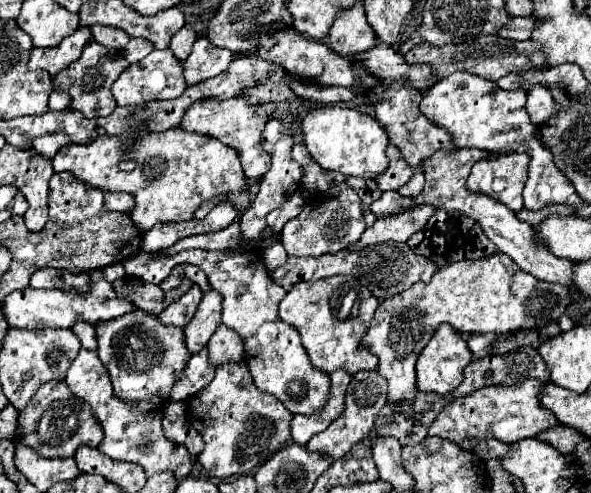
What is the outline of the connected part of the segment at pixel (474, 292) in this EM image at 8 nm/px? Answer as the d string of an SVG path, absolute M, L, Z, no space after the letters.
M494 254L494 256L488 256L488 258L480 258L480 260L462 260L462 262L454 262L454 264L450 264L450 266L446 266L446 268L442 268L442 270L438 270L436 274L434 274L434 280L432 282L428 282L428 284L422 284L422 282L418 282L418 284L414 284L410 290L404 290L402 294L398 294L398 296L394 296L394 298L388 298L388 300L384 300L380 306L378 306L378 310L376 310L376 314L374 314L374 320L370 322L370 328L368 328L368 332L366 332L366 336L364 336L364 344L380 358L380 362L378 362L378 374L380 376L384 376L386 378L386 382L388 382L388 404L400 404L400 402L410 402L410 400L414 400L416 398L416 394L418 394L418 386L416 386L416 372L414 372L414 360L420 356L420 352L424 350L424 346L430 342L430 338L432 338L432 334L434 334L434 330L442 324L442 322L448 322L450 326L454 326L458 332L474 332L474 334L486 334L486 332L496 332L496 334L504 334L504 332L516 332L516 330L524 330L524 328L542 328L542 326L548 326L548 322L560 322L560 318L568 312L568 306L572 304L572 290L568 288L568 286L564 286L564 284L558 284L558 282L544 282L544 280L538 280L538 278L534 278L532 274L528 274L528 272L524 272L524 270L520 270L506 254Z

